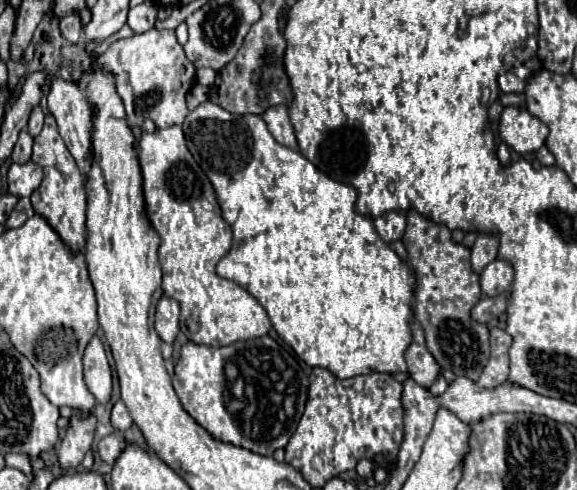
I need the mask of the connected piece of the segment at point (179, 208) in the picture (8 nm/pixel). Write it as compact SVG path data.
M170 126L164 130L156 130L154 134L142 134L138 142L138 156L144 176L146 214L162 240L158 250L162 264L162 288L166 296L180 302L180 330L188 336L188 340L208 346L226 346L238 340L250 340L268 334L270 318L266 310L260 306L260 302L236 282L220 278L216 274L216 264L232 248L232 230L226 230L226 222L222 218L214 188L210 180L204 176L202 168L192 158L192 154L188 152L182 128Z

